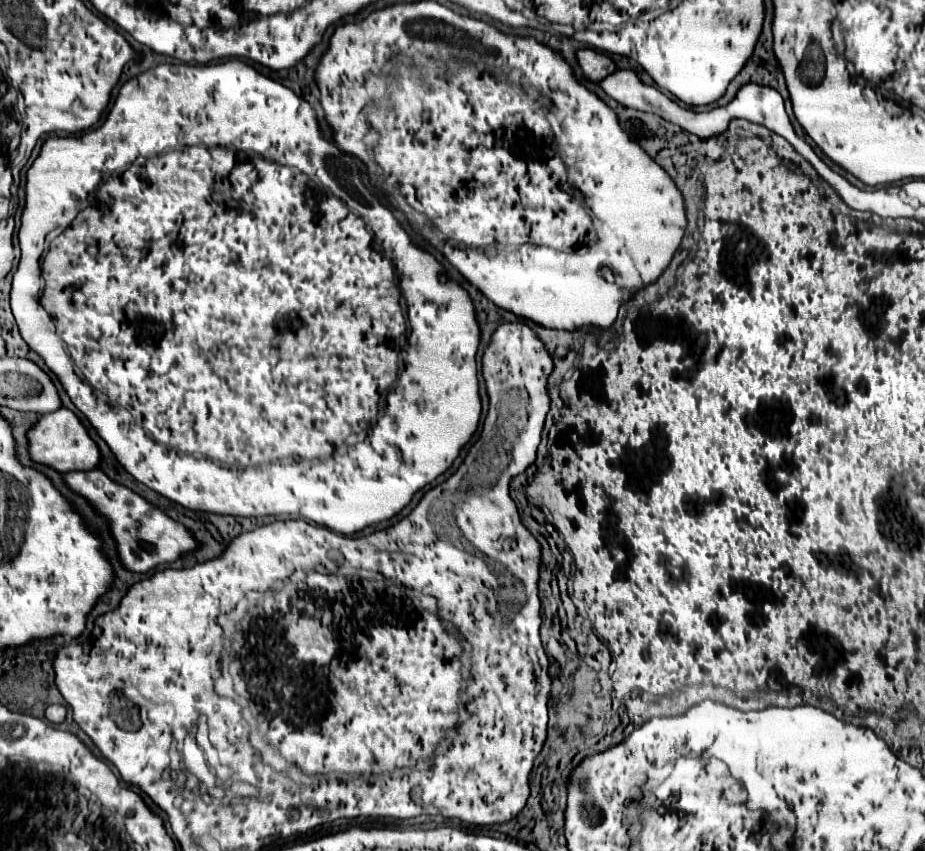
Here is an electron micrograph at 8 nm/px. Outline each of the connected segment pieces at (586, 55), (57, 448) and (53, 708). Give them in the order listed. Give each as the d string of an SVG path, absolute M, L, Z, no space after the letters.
M580 48L576 52L576 60L582 68L584 78L590 82L600 82L602 78L606 78L608 74L612 74L616 70L616 66L610 58L606 58L602 52L596 52L590 48Z
M60 408L52 414L44 414L38 418L36 424L30 426L26 432L28 438L28 454L34 464L42 464L54 468L58 472L72 472L72 470L92 470L100 462L100 450L88 436L86 428L78 420L78 416L66 408Z
M50 704L50 706L46 708L44 716L46 716L50 722L60 724L60 722L64 722L64 718L66 718L66 708L64 708L64 706L58 706L58 704Z

